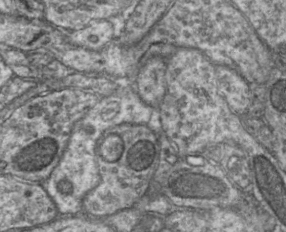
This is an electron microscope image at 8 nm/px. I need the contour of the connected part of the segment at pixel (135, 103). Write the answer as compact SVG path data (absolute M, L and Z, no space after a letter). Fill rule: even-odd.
M119 83L112 95L100 97L98 103L75 122L59 163L49 177L41 183L56 204L60 216L84 214L83 198L99 184L101 178L96 160L96 144L104 131L122 123L145 124L153 129L157 111L158 109L154 109L141 99L134 86ZM62 180L68 180L71 183L72 189L69 193L60 191L58 184Z

